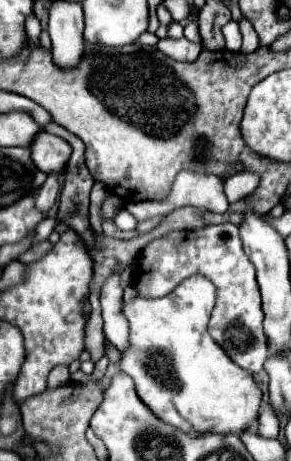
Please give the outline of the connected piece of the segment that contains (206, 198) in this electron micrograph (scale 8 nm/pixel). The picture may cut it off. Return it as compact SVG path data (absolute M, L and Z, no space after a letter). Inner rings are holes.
M182 170L176 176L176 180L172 184L172 190L168 192L168 196L164 200L130 202L130 204L126 204L126 210L130 214L134 214L136 220L146 220L146 218L152 218L156 214L170 214L172 210L182 208L182 206L198 206L198 208L206 208L210 212L228 214L228 222L232 222L232 224L240 224L240 220L242 220L240 214L228 210L228 200L226 200L226 194L224 194L224 186L220 184L220 178L214 176L214 174L208 174L208 172L194 172L194 170Z

